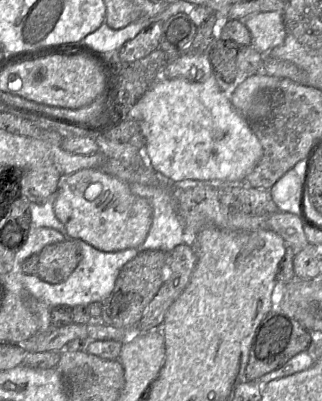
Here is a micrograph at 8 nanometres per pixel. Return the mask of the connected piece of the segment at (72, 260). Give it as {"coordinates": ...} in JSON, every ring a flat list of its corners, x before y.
{"coordinates":[[72,239,45,246,39,255,37,275,50,284,59,284,67,280,76,270,81,254,78,245]]}

